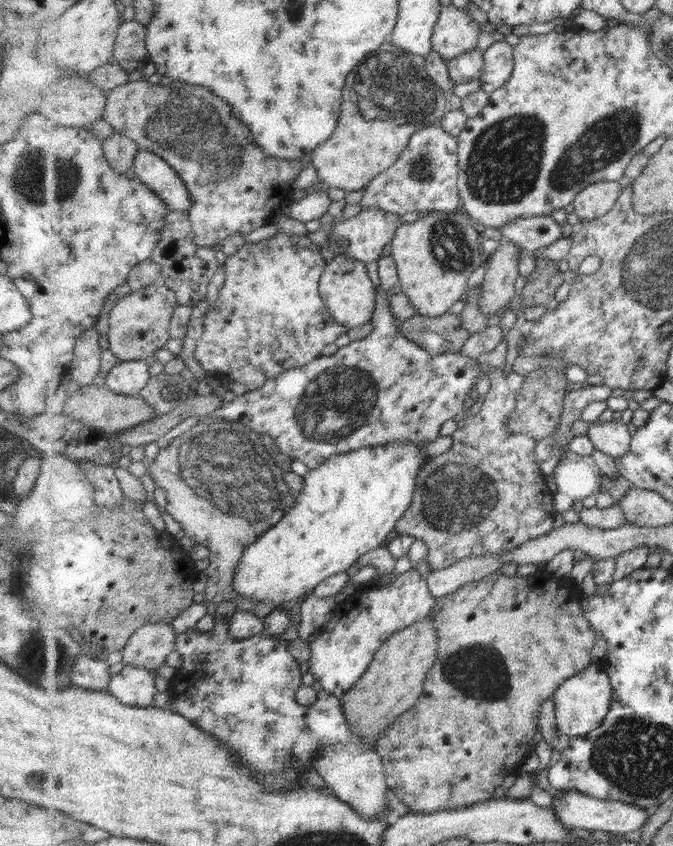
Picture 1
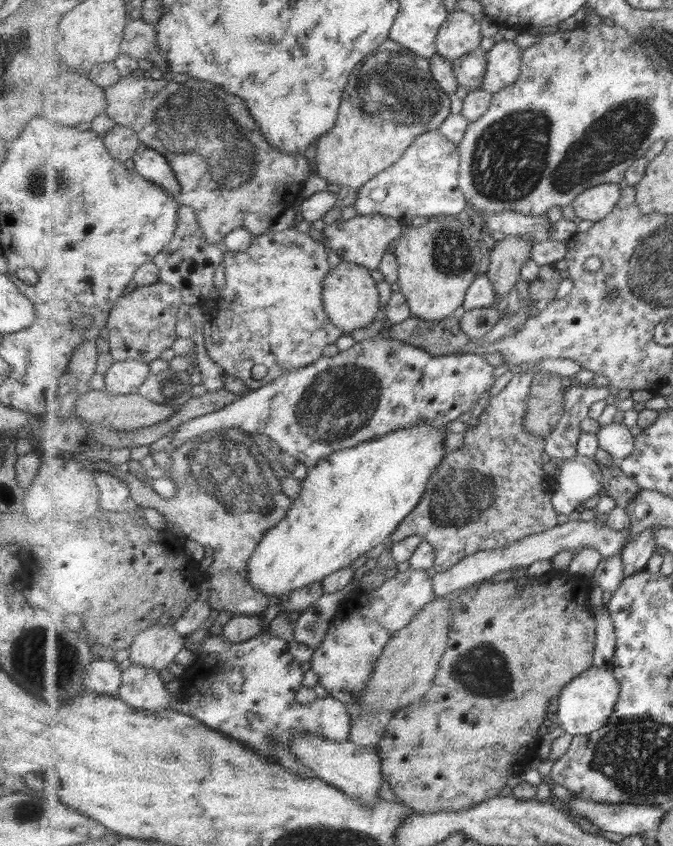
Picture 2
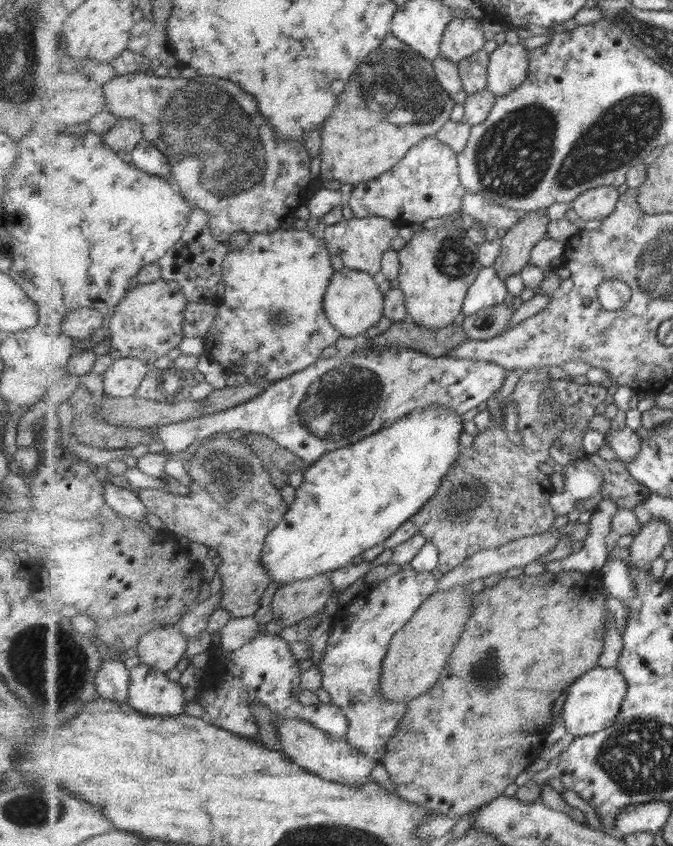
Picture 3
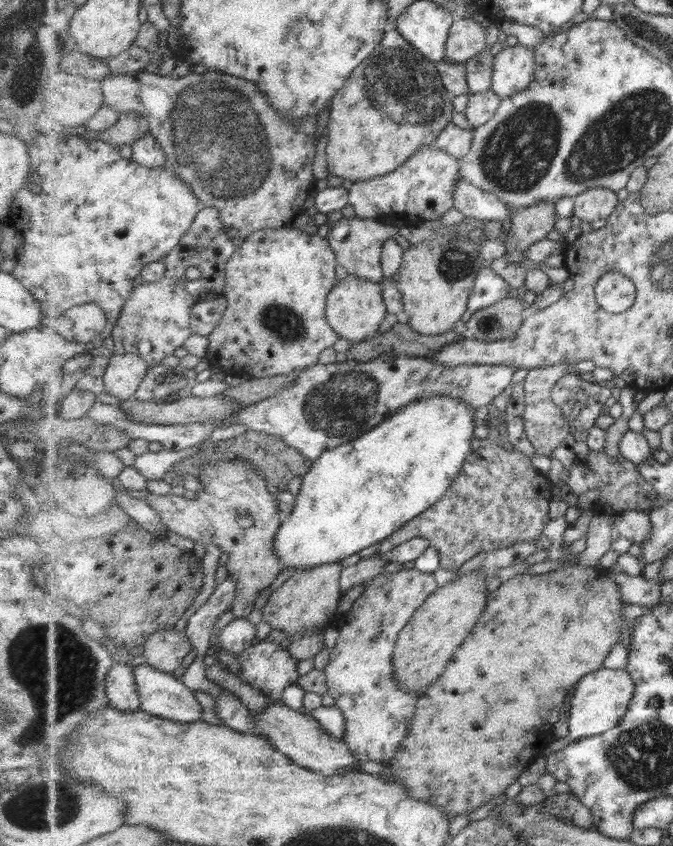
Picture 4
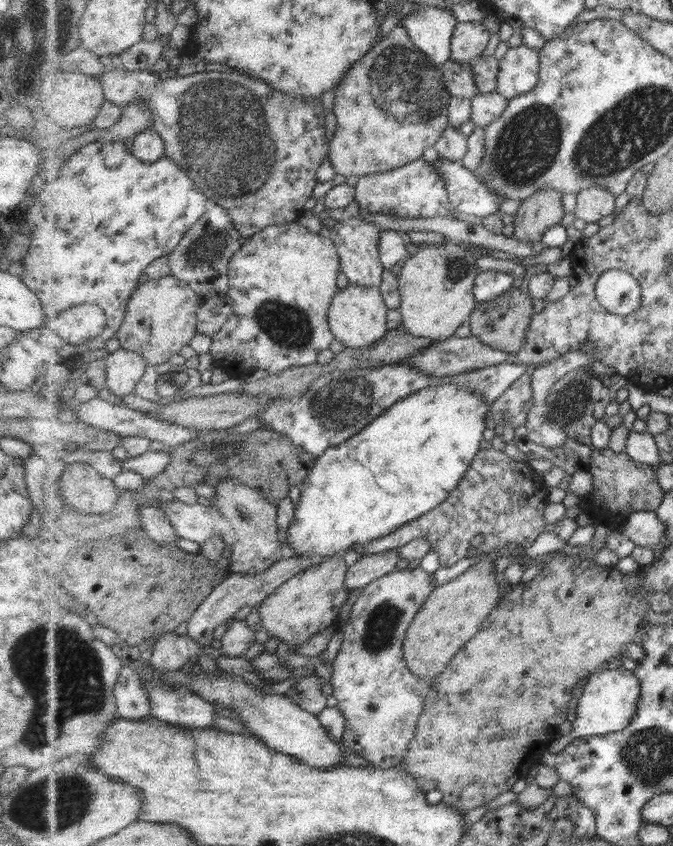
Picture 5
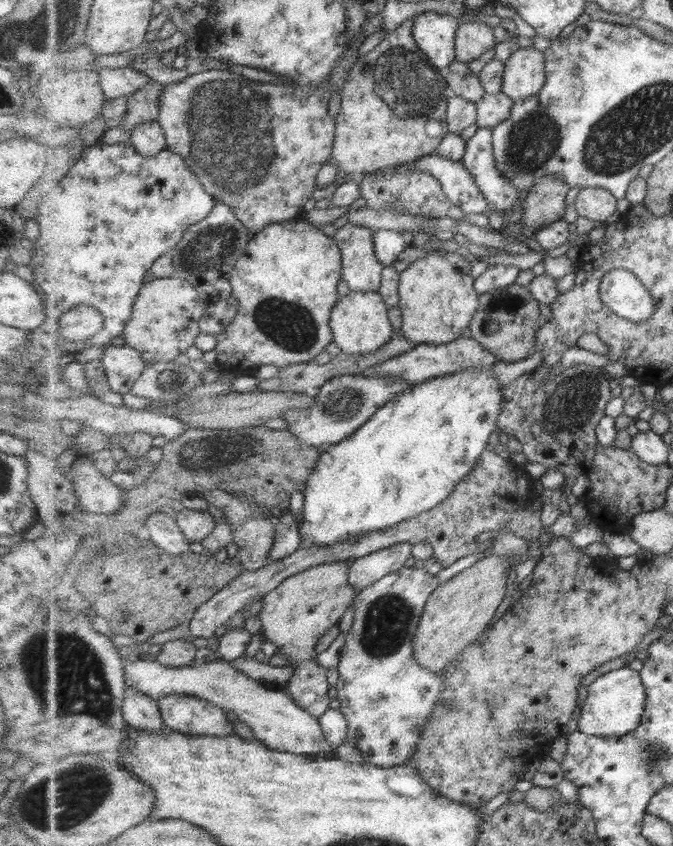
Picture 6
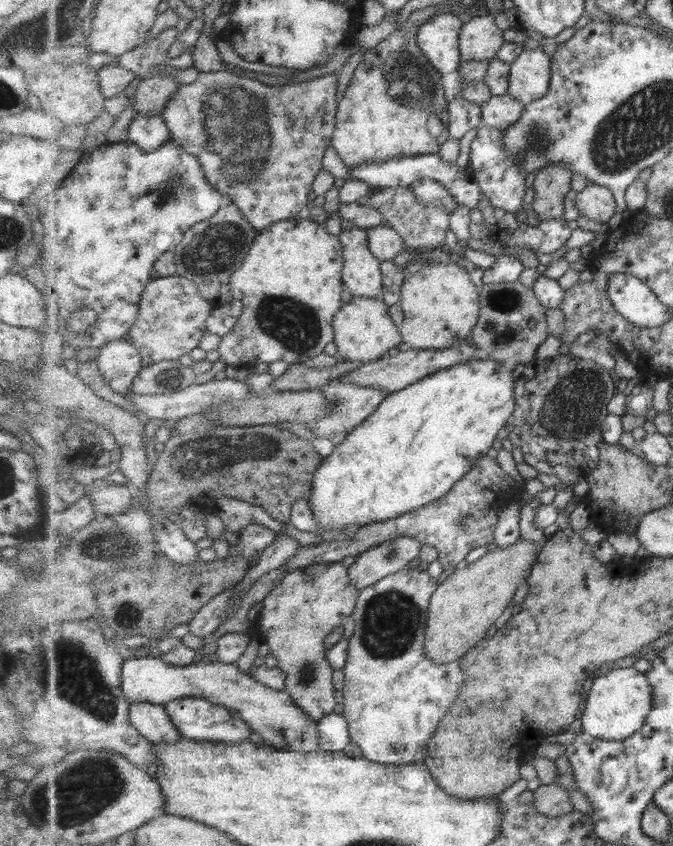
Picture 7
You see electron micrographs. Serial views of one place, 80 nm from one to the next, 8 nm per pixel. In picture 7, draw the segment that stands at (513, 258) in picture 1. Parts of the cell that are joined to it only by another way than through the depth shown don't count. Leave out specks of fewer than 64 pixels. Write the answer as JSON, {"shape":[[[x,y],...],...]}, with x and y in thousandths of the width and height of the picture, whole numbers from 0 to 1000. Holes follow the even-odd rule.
{"shape":[[[820,194],[790,209],[788,216],[795,230],[789,242],[801,262],[838,258],[838,236],[848,225],[851,206],[851,200],[841,194]]]}

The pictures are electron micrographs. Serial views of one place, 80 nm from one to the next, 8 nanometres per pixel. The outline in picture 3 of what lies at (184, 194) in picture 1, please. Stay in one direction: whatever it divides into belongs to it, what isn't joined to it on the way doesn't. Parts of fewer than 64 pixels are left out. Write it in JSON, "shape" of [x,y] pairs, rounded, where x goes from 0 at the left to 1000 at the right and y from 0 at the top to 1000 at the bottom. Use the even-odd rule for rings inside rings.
{"shape":[[[214,163],[195,180],[196,193],[210,201],[226,206],[227,208],[241,208],[254,210],[256,195],[250,186],[244,183],[223,165]]]}

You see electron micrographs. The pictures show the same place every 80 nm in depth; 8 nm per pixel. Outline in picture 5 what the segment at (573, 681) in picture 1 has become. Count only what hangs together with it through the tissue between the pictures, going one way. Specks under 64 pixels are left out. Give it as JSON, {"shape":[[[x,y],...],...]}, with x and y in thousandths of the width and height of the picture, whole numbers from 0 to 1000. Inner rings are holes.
{"shape":[[[926,788],[918,791],[892,791],[874,800],[866,811],[865,822],[859,825],[857,845],[850,855],[850,864],[837,875],[822,872],[813,887],[822,891],[834,891],[841,877],[851,877],[862,871],[902,869],[923,865],[935,861],[941,846],[947,844],[949,826],[952,825],[949,800],[941,792]]]}

